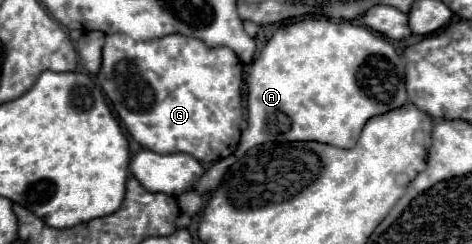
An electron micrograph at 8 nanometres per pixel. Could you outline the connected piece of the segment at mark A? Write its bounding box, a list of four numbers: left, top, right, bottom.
[234,16,408,159]

